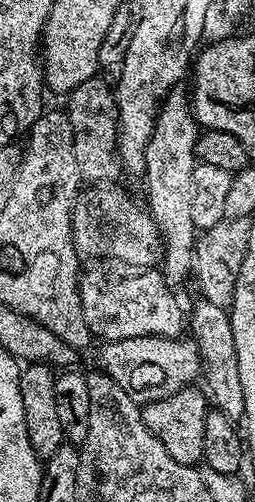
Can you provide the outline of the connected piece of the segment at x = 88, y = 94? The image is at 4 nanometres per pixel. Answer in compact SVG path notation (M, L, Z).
M97 77L75 87L67 96L66 114L70 129L74 129L74 157L85 180L93 179L96 185L112 181L118 172L116 152L117 113L116 97L111 86Z

